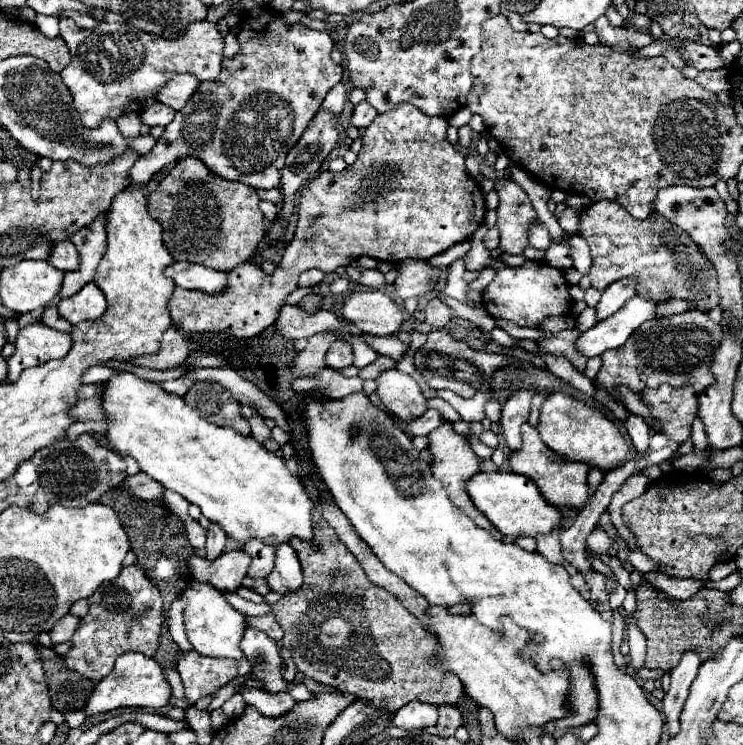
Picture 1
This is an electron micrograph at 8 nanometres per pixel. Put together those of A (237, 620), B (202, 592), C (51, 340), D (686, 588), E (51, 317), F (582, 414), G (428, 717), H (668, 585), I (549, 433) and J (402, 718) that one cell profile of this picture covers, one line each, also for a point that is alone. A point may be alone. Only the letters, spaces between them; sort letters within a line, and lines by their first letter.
A B
C
D H
E
F I
G J

